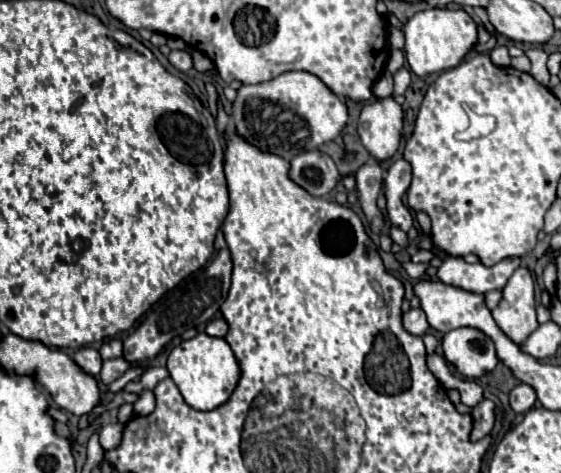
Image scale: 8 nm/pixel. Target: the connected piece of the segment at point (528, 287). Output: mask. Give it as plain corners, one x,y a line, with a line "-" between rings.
527,267
515,269
503,287
499,305
491,311
491,315
499,329
517,345
539,327
533,301
533,279

